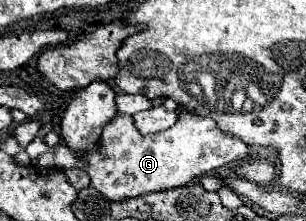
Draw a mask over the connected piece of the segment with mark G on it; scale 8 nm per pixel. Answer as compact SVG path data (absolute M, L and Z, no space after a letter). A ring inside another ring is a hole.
M119 113L105 125L97 147L93 149L93 153L85 155L85 161L81 161L81 157L67 145L59 145L59 151L49 151L37 157L33 163L45 167L59 165L63 169L83 169L97 191L113 201L119 201L125 197L183 187L197 175L209 173L239 159L247 159L251 155L253 149L249 149L243 141L231 137L229 133L223 133L219 125L209 117L177 113L177 123L171 129L155 135L141 135L139 129L135 129L131 115Z

